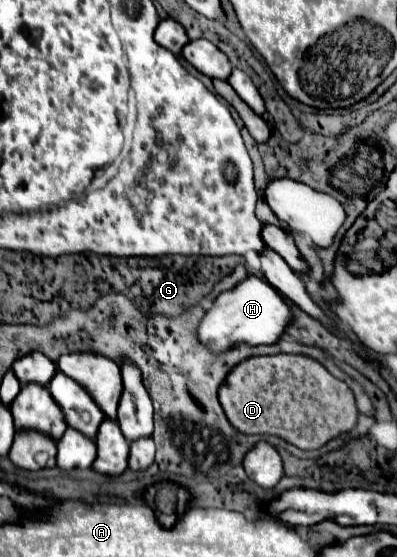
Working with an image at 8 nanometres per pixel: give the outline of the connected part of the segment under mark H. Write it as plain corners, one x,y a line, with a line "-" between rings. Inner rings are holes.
248,275
234,289
224,291
216,297
210,311
206,311
198,327
198,337
204,345
208,345
216,353
230,349
236,343
272,345
280,341
280,337
284,335
286,327
292,321
294,321
292,309
290,305
284,303
284,299
276,293
276,289
272,289
272,285
268,285
262,277

